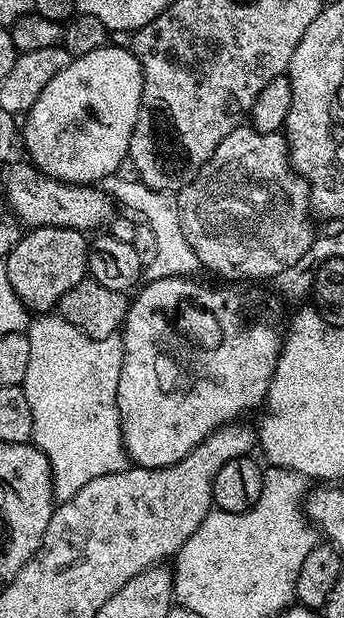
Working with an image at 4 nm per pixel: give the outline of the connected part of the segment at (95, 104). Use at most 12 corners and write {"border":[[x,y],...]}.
{"border":[[108,43],[57,71],[21,125],[40,173],[115,175],[143,68]]}

